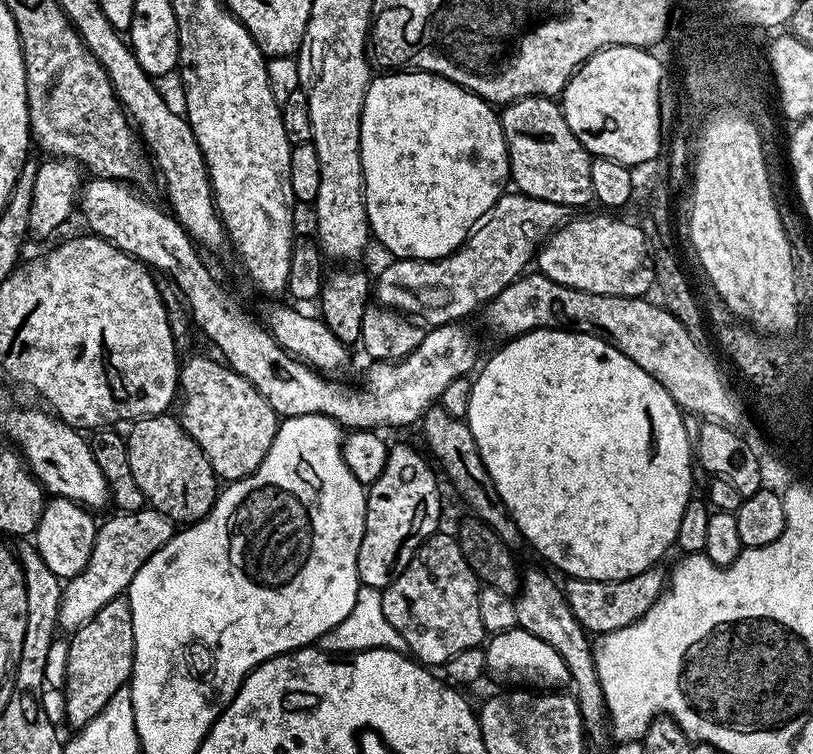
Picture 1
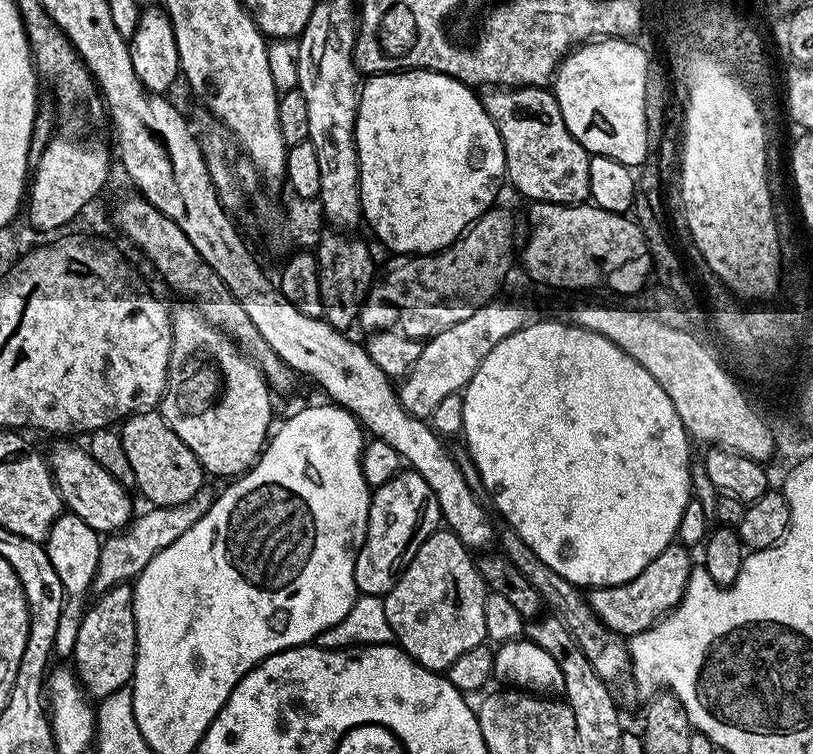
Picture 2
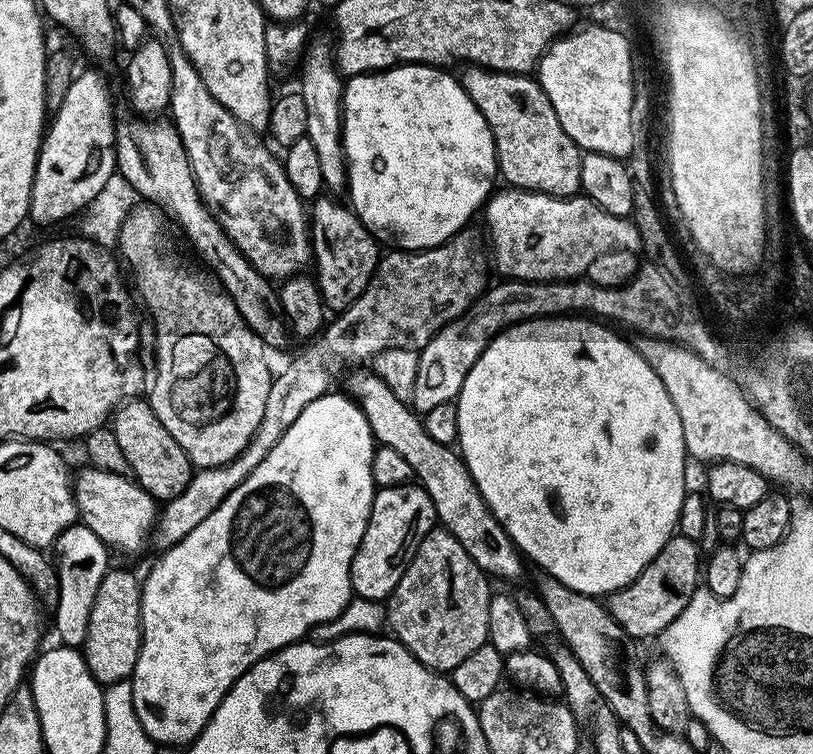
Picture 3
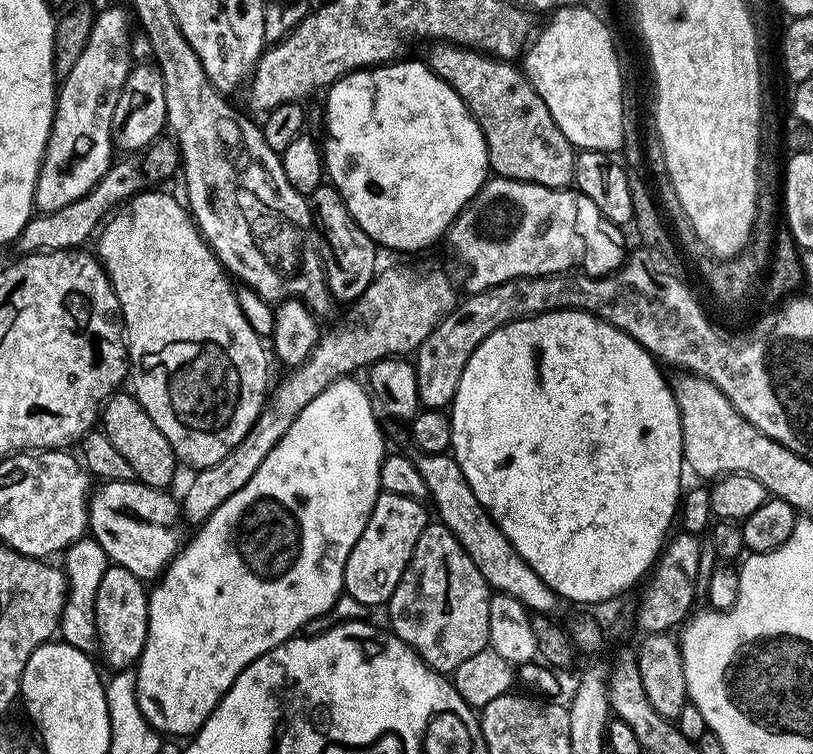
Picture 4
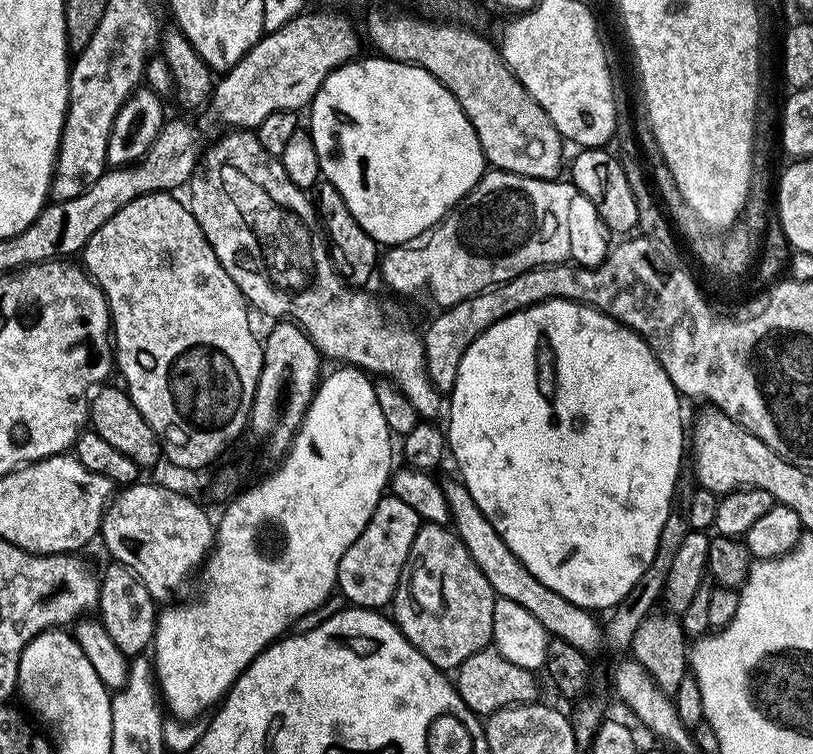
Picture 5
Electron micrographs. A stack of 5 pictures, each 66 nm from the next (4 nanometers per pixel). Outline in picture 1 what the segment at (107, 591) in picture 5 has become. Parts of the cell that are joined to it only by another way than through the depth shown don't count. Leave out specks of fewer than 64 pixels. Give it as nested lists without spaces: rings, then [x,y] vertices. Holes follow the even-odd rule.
[[[127,595],[116,596],[106,602],[106,606],[102,606],[102,610],[98,610],[98,614],[90,618],[90,622],[71,633],[62,695],[64,712],[74,729],[81,730],[86,727],[115,692],[131,681],[135,649],[134,622]]]

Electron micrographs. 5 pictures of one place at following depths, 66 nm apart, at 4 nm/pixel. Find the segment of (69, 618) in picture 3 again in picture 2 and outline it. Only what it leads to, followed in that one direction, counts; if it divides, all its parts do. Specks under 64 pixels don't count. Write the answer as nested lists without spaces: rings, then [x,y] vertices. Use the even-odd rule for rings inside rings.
[[[62,514],[50,526],[46,547],[50,556],[50,562],[58,578],[62,578],[65,599],[62,618],[58,618],[58,635],[54,637],[54,652],[57,657],[71,657],[74,650],[74,642],[78,642],[78,626],[80,619],[86,611],[86,604],[80,600],[72,600],[72,596],[84,596],[93,587],[96,571],[98,570],[98,558],[100,557],[100,546],[102,543],[101,533],[95,532],[82,518],[71,514]]]

